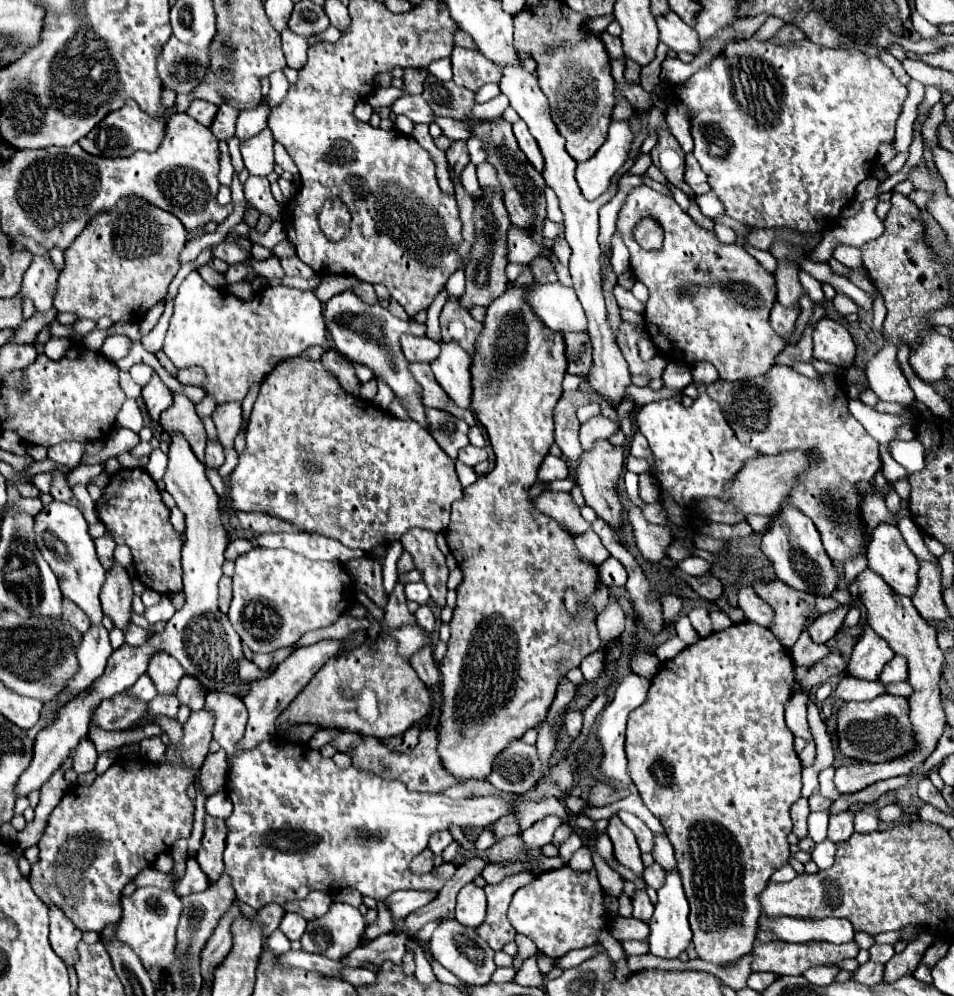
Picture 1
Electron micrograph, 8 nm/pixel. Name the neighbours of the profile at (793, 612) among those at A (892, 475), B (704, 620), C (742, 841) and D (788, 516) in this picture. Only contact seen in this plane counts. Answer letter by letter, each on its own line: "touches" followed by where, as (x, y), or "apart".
A: apart
B: apart
C: touches (777, 639)
D: touches (800, 589)

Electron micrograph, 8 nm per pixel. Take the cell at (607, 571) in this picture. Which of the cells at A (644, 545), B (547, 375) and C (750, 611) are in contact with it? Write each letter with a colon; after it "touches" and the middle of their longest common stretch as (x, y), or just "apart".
A: apart
B: touches (599, 574)
C: apart

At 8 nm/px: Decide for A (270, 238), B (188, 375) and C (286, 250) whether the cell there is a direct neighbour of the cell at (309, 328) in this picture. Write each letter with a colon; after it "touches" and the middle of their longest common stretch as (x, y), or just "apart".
A: apart
B: touches (199, 367)
C: apart

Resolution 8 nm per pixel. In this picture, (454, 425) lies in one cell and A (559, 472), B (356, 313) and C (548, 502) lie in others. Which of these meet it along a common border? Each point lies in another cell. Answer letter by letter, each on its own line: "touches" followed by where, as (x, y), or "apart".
A: apart
B: touches (427, 419)
C: apart

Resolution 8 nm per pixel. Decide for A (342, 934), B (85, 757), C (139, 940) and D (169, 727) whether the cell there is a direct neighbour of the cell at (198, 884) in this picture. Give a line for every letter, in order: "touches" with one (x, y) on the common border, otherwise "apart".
A: apart
B: apart
C: touches (175, 892)
D: apart

